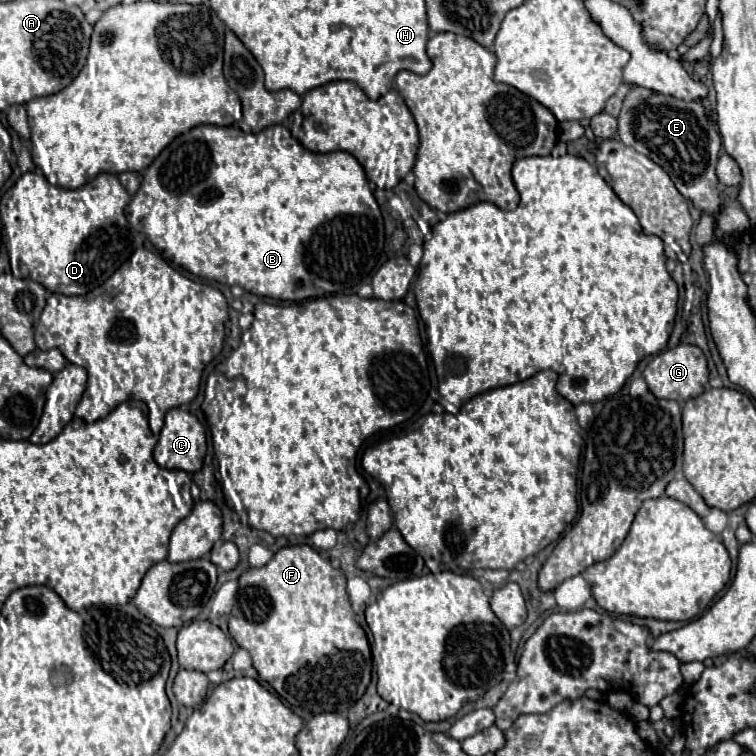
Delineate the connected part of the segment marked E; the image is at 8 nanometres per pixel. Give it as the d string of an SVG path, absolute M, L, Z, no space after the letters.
M632 86L624 100L622 112L618 116L618 134L626 146L652 158L660 164L670 180L676 184L684 198L690 198L698 212L718 214L722 206L722 196L716 190L716 162L718 150L722 146L720 134L712 128L706 118L702 102L682 102L664 96L664 102L650 102L652 90Z

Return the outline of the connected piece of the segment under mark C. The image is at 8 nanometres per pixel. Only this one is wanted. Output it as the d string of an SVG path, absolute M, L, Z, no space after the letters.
M172 408L166 414L164 428L154 448L158 466L194 474L202 468L206 450L205 426L194 414L182 408Z

